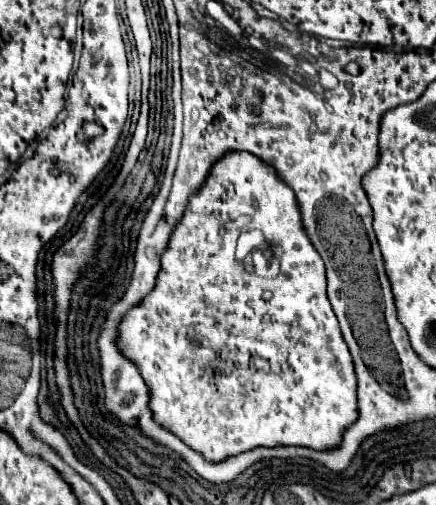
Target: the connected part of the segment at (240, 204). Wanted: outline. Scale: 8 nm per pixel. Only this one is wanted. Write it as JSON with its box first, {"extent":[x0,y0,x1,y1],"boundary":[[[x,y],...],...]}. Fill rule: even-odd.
{"extent":[118,153,358,461],"boundary":[[[228,153],[228,157],[222,157],[222,161],[218,161],[212,167],[212,173],[208,175],[206,185],[202,185],[200,193],[196,193],[196,197],[192,197],[180,225],[174,229],[172,241],[168,245],[168,253],[164,253],[164,257],[162,257],[162,271],[160,271],[156,289],[152,291],[152,297],[146,297],[140,303],[140,307],[132,309],[130,317],[126,317],[122,321],[118,343],[120,343],[120,349],[124,351],[124,355],[132,357],[132,361],[136,361],[140,373],[144,373],[144,379],[148,381],[148,387],[152,387],[150,405],[152,405],[154,419],[160,425],[164,425],[166,429],[170,429],[172,433],[180,435],[180,439],[184,443],[188,443],[192,449],[200,451],[208,461],[222,461],[228,455],[236,455],[240,451],[248,451],[248,449],[258,446],[302,445],[302,447],[312,447],[312,449],[330,449],[330,447],[336,447],[340,443],[342,431],[352,421],[356,421],[356,417],[358,417],[354,365],[352,365],[352,357],[348,353],[348,347],[342,339],[338,319],[336,319],[336,315],[330,307],[330,301],[326,297],[324,263],[322,263],[318,251],[312,247],[310,239],[306,237],[306,233],[302,229],[298,203],[296,203],[296,197],[294,197],[292,189],[276,177],[276,173],[270,169],[270,165],[266,165],[264,161],[252,157],[250,153]],[[252,229],[262,231],[268,239],[276,241],[282,249],[280,275],[274,281],[254,277],[252,273],[240,273],[240,269],[234,261],[234,249],[236,249],[238,235],[244,233],[244,231],[252,231]],[[266,289],[272,291],[270,299],[262,297],[262,293]],[[270,435],[271,442],[260,442],[260,439],[266,439]]]}

